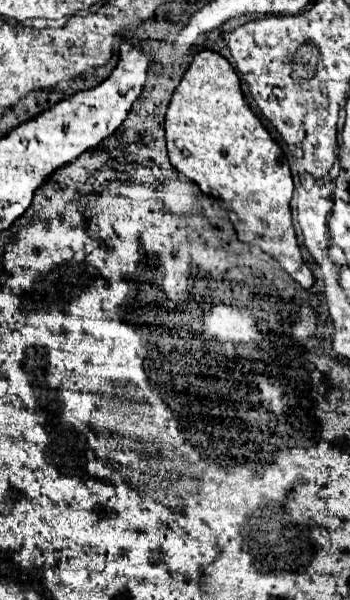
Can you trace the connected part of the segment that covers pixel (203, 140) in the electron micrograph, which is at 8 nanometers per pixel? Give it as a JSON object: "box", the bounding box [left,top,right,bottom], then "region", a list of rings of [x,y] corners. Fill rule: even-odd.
{"box":[165,50,315,290],"region":[[[211,50],[195,54],[181,84],[173,92],[165,114],[165,132],[171,164],[207,196],[217,198],[229,212],[243,242],[257,242],[295,282],[309,290],[315,284],[315,276],[303,262],[291,224],[289,202],[293,196],[293,178],[287,158],[245,102],[239,76],[221,54]]]}

